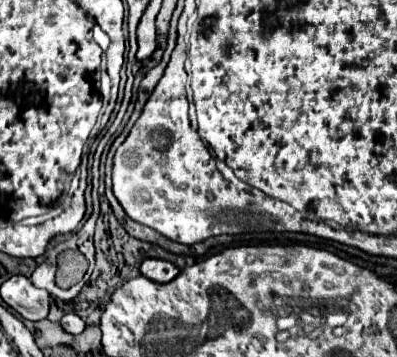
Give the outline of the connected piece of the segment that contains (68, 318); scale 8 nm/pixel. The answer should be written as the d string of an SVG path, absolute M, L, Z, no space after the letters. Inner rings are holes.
M67 313L67 315L63 315L59 323L61 323L61 327L63 327L67 333L73 333L73 335L77 335L77 333L81 333L81 331L85 329L85 321L83 321L77 313Z

